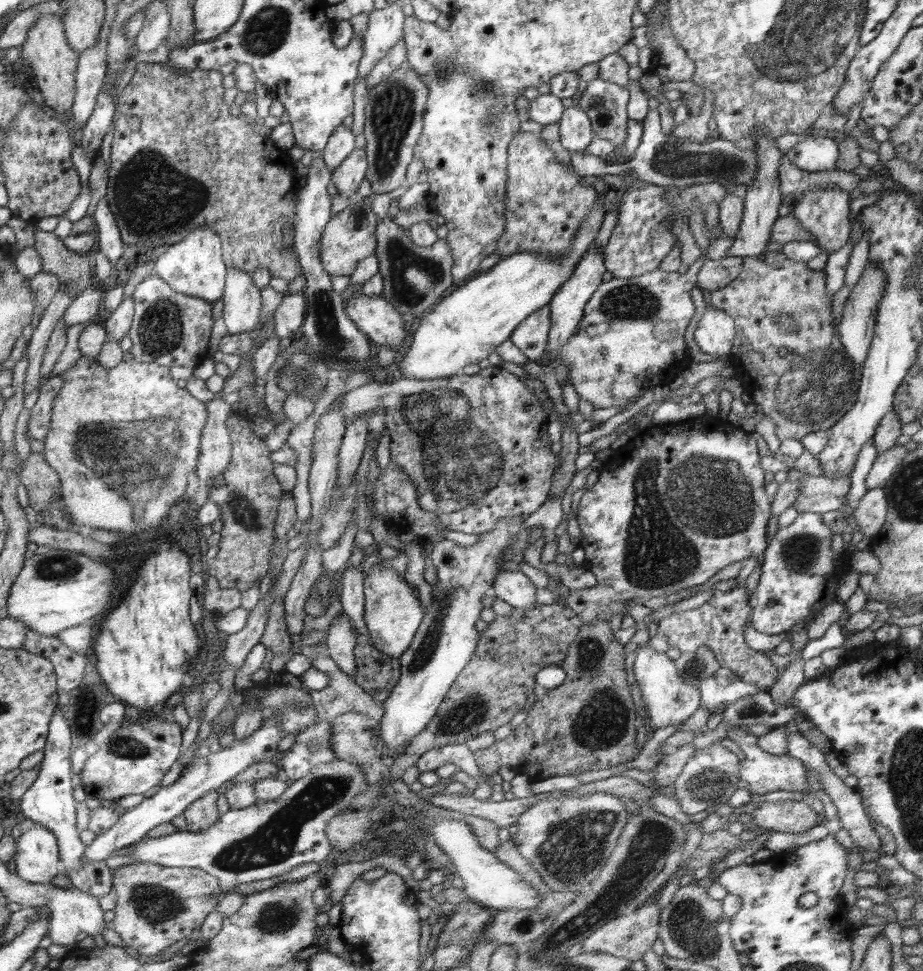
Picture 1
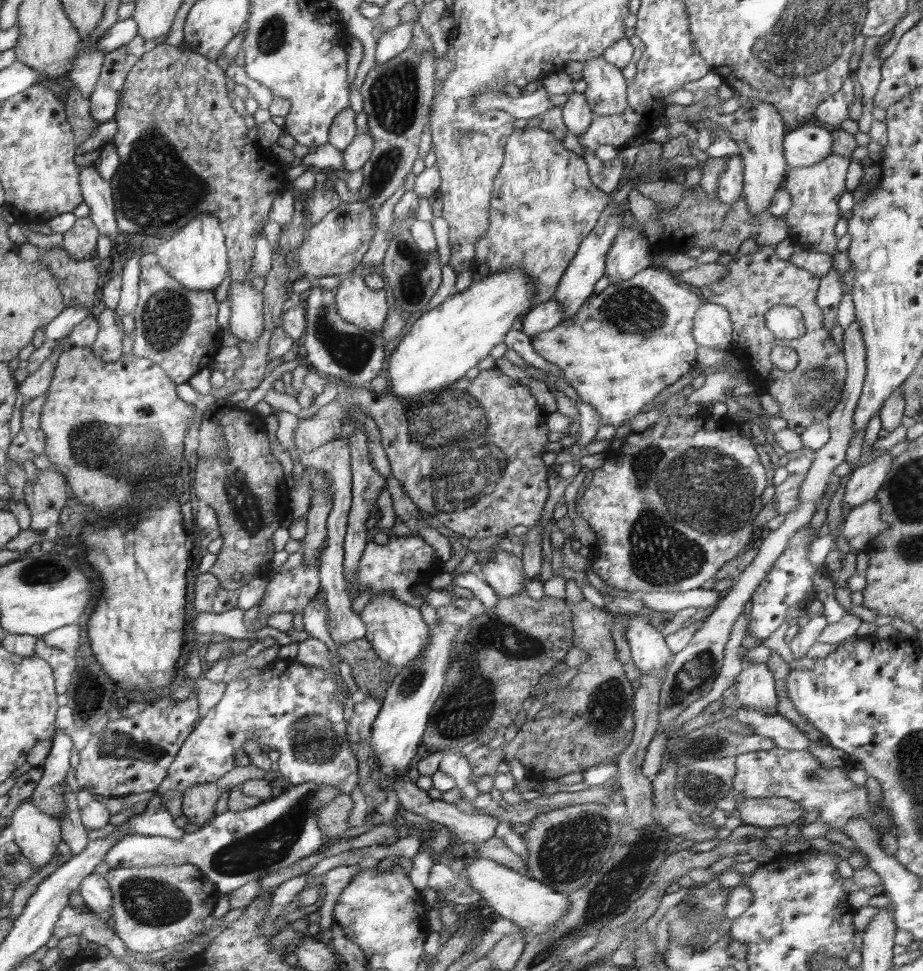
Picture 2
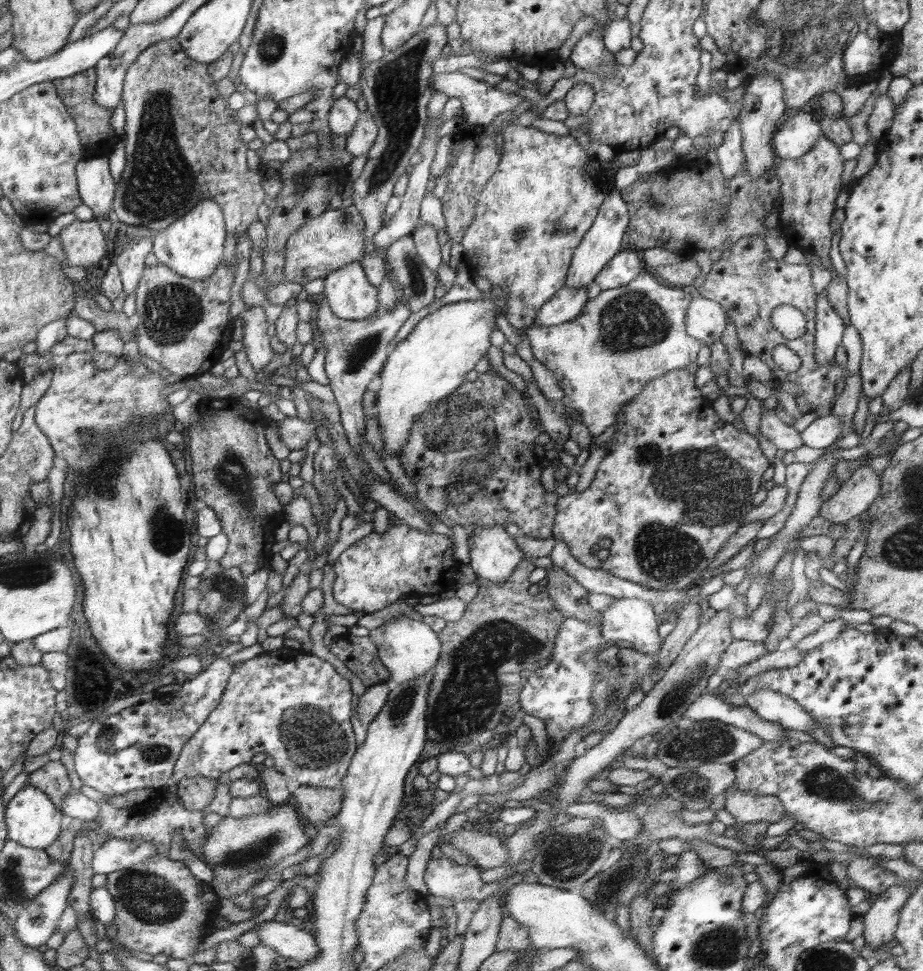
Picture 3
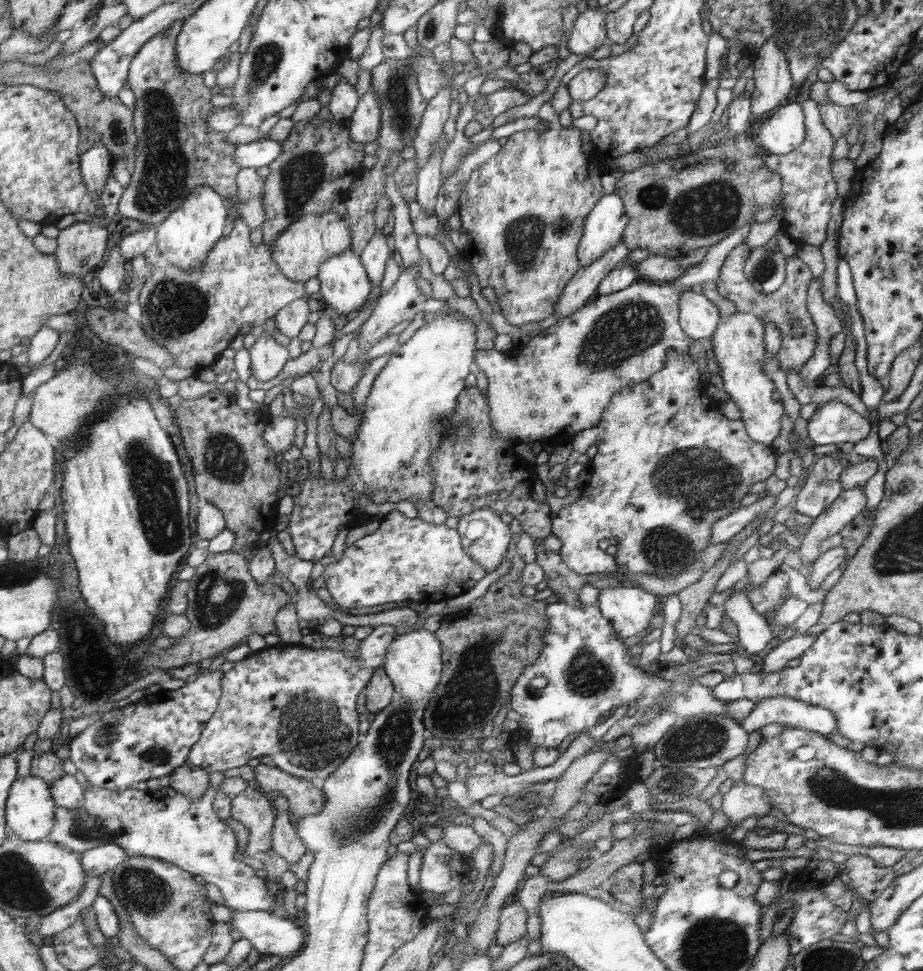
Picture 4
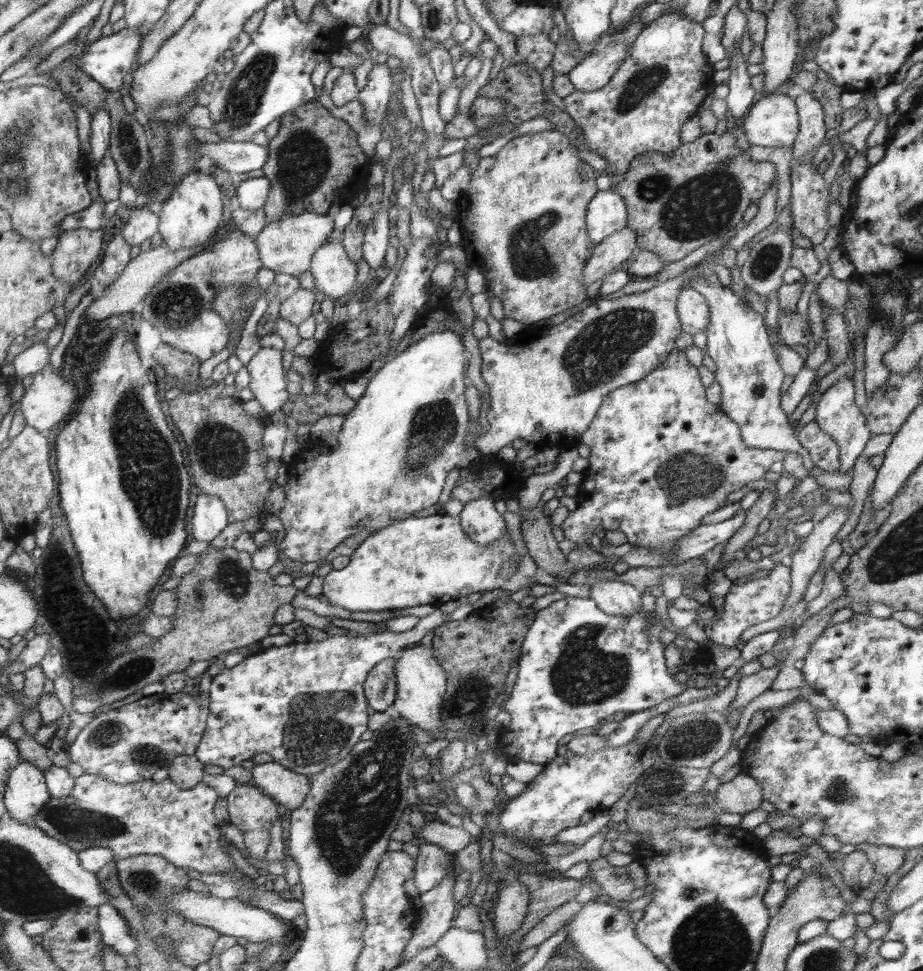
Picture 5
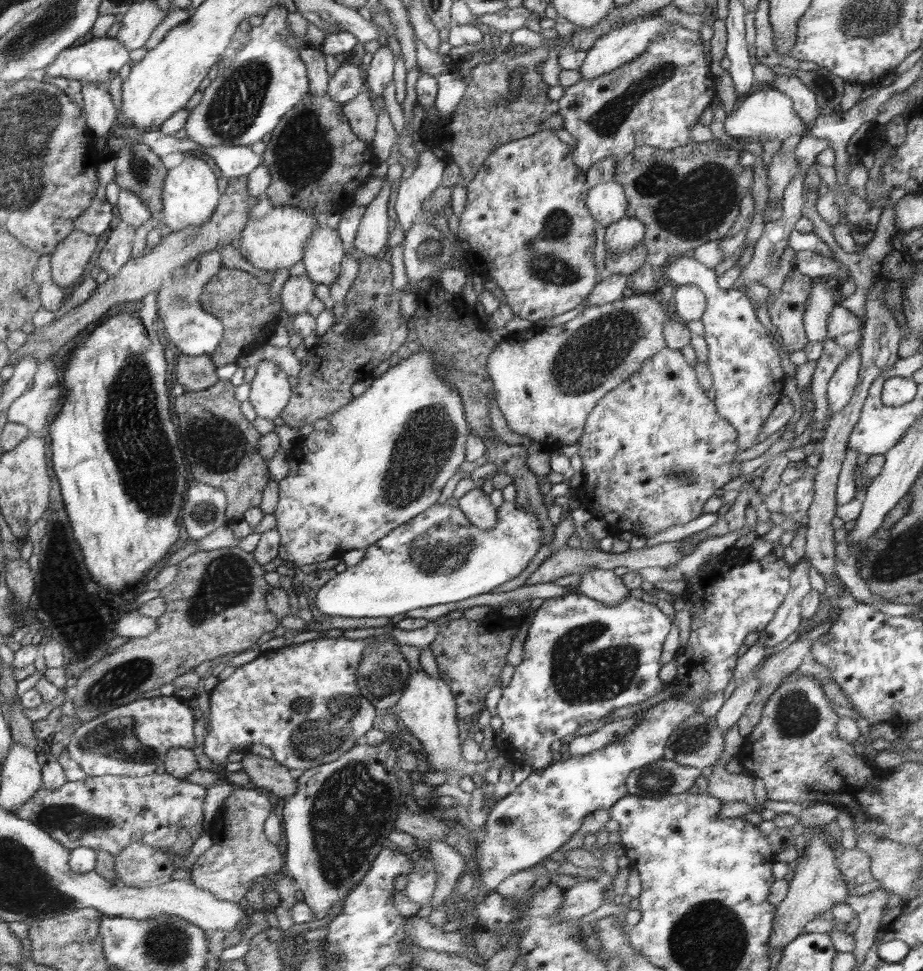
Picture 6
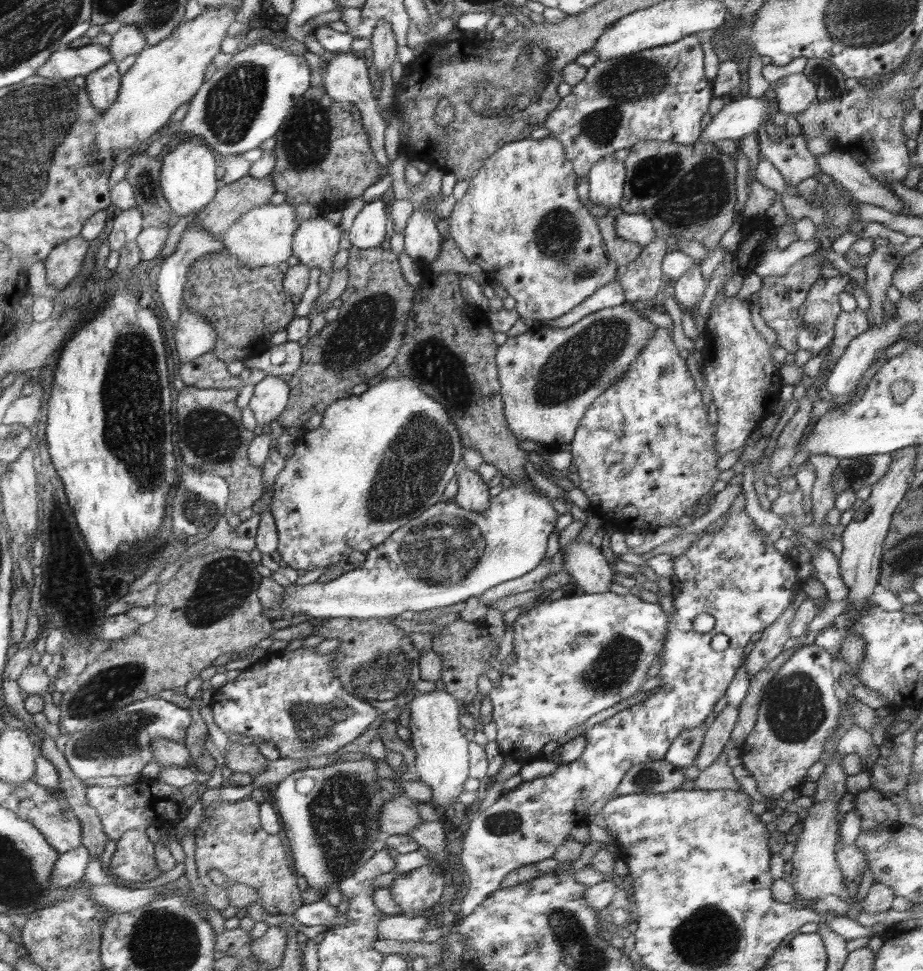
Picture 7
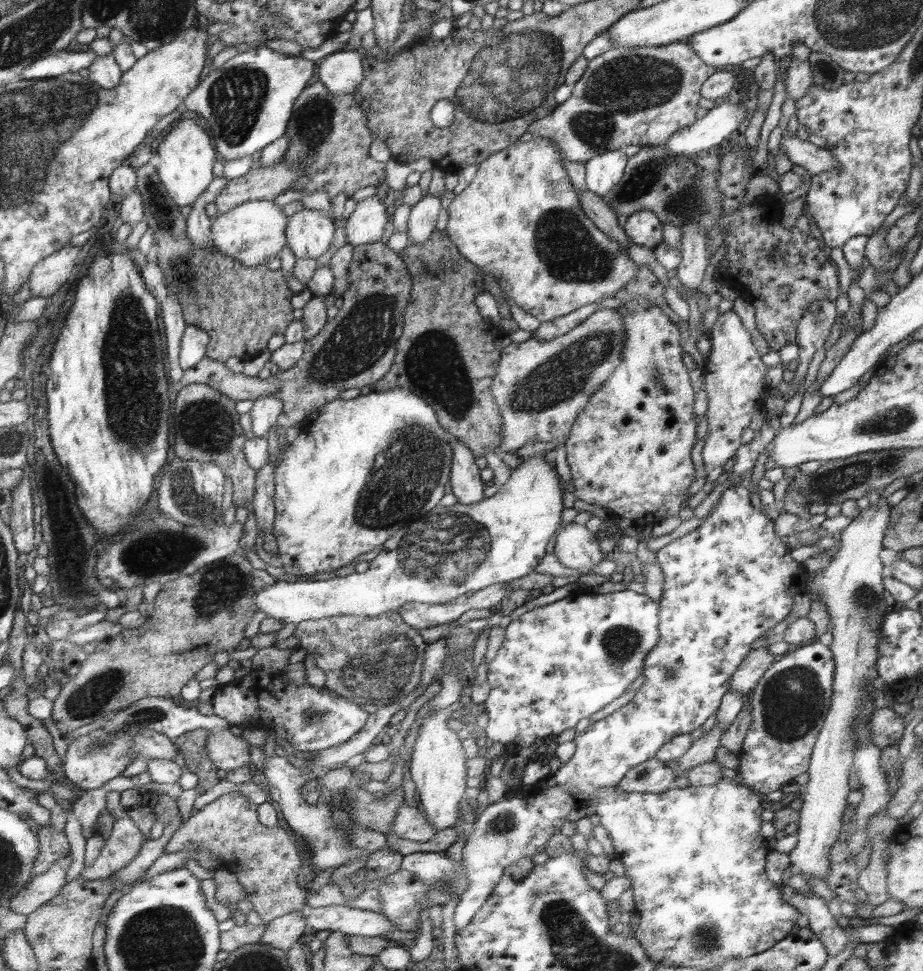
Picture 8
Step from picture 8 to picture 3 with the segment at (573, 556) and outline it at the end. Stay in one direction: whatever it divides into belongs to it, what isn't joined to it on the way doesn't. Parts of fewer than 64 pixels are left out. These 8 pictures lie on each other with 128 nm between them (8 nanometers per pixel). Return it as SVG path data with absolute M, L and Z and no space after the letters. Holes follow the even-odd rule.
M617 598L615 603L604 611L602 610L601 613L601 626L604 628L602 634L606 640L626 640L632 644L634 650L650 656L661 652L663 639L658 633L658 625L661 620L656 617L654 607L649 602L639 598Z

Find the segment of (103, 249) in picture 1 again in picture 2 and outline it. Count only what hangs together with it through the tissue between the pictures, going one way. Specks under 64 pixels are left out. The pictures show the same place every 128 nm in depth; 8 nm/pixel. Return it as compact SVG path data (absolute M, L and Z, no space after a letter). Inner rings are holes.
M94 164L81 169L82 195L85 196L85 204L90 207L89 218L96 229L114 242L118 236L118 228L112 187L109 181L104 180L97 172Z

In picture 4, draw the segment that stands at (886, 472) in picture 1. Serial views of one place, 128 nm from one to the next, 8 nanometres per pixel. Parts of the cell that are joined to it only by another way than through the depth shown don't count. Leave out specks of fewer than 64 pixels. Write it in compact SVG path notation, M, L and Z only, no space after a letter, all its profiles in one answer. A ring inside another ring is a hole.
M862 487L843 490L840 496L824 512L815 518L811 528L801 538L801 547L796 550L804 566L810 568L822 553L818 544L829 536L839 533L846 524L867 508L867 496Z

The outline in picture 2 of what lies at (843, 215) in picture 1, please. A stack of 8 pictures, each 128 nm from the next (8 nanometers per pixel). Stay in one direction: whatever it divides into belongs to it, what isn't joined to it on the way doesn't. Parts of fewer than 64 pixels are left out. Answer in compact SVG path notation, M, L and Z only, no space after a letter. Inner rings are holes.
M832 153L814 166L788 167L783 189L792 198L792 207L784 216L790 230L793 231L790 234L792 238L789 238L790 244L804 244L806 251L822 252L830 256L837 254L839 239L836 236L836 227L840 220L838 198L847 191L844 188L844 178L850 161L850 157Z

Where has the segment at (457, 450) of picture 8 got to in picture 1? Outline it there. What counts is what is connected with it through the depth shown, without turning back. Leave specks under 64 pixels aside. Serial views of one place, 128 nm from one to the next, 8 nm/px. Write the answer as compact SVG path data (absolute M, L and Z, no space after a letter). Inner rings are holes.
M502 571L494 581L494 596L513 608L531 608L536 602L536 587L522 571Z

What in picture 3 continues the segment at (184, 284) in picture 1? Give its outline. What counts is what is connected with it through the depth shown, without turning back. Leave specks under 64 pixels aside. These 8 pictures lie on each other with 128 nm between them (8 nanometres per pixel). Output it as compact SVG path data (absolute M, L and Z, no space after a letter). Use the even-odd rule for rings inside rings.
M204 199L166 230L154 232L152 252L158 258L159 264L194 281L206 281L213 277L218 267L224 265L224 242L228 234L224 230L224 218L222 208L214 199Z

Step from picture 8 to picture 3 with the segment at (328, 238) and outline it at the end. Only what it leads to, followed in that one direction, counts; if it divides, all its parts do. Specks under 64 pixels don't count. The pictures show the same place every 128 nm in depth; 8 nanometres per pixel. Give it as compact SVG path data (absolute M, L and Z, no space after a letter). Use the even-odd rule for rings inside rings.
M358 261L330 272L324 278L323 296L344 320L364 320L378 312L378 290Z

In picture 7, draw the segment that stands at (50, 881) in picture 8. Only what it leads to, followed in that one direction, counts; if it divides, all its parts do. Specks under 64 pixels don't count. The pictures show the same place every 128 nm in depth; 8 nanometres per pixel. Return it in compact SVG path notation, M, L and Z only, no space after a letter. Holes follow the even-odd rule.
M84 845L76 849L60 853L57 864L54 865L51 885L54 887L70 887L84 879L84 870L91 856Z

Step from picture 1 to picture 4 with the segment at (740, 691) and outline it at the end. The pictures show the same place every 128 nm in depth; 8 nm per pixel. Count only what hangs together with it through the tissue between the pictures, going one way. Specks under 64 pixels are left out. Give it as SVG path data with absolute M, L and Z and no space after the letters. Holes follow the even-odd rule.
M782 696L756 703L750 715L740 724L748 734L769 724L816 731L817 734L826 736L838 734L838 723L834 713L820 706Z

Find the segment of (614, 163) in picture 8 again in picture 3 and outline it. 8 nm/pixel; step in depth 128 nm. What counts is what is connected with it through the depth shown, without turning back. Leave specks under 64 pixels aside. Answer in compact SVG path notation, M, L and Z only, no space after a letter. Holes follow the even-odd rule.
M612 188L609 197L601 206L592 229L582 238L581 245L573 254L568 281L565 285L566 289L580 289L580 287L588 286L596 281L598 274L624 250L622 249L622 238L624 238L626 230L629 229L629 220L628 204L625 199L622 199L620 191Z

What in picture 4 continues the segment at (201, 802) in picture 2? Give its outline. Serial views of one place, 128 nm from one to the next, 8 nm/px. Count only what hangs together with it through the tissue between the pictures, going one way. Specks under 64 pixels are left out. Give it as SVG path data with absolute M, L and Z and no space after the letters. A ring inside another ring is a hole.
M183 765L169 776L170 786L189 798L200 798L209 789L208 775L201 767Z

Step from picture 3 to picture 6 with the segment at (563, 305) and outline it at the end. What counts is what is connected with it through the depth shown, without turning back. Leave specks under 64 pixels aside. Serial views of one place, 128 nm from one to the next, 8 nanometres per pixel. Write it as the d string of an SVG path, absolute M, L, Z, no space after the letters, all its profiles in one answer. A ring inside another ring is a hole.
M626 215L620 221L610 224L606 228L606 249L612 255L630 253L641 246L645 239L646 226L642 220L630 218Z

